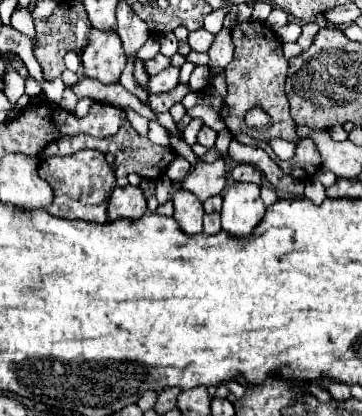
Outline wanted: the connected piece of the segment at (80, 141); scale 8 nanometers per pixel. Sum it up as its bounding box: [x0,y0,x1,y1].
[44,121,174,179]

